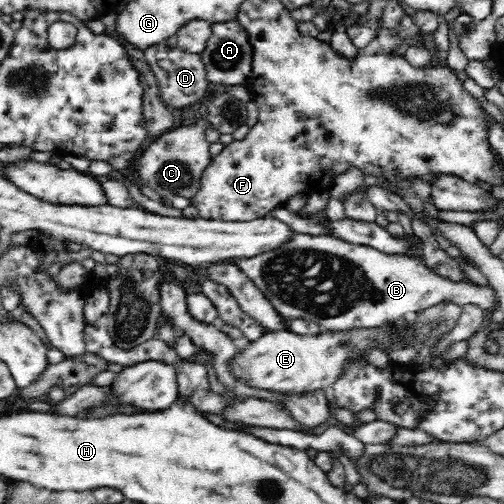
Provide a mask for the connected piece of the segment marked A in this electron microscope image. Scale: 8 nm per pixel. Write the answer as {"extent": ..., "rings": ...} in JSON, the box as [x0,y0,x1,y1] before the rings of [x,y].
{"extent":[201,19,254,86],"rings":[[[236,19],[212,25],[212,33],[206,49],[201,53],[206,67],[207,79],[210,82],[227,86],[246,84],[251,77],[252,61],[254,59],[254,47],[250,43],[250,35]]]}

